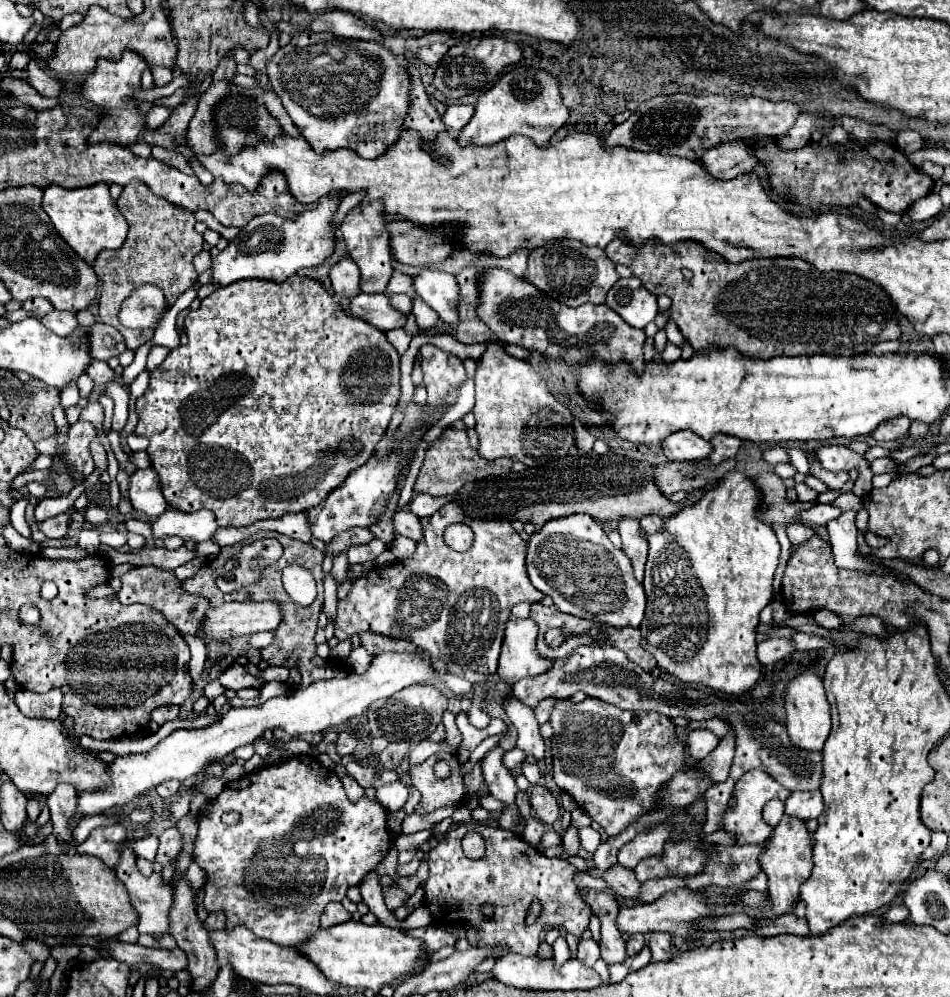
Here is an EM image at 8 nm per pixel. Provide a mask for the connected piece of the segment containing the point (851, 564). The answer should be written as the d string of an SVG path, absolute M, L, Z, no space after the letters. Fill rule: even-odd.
M845 511L839 519L833 519L827 525L835 565L839 565L843 569L857 569L857 571L863 571L863 573L873 571L873 573L879 573L879 575L893 575L891 571L887 573L881 565L875 565L875 563L871 563L871 561L857 555L855 515L857 515L857 511Z

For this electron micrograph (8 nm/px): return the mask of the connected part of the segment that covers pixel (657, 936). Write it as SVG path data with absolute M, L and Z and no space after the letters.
M651 933L649 935L649 949L653 953L653 961L667 961L671 959L671 935L669 933Z

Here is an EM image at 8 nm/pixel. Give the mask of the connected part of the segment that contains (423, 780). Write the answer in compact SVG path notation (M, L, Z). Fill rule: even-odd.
M435 753L425 763L411 767L409 773L411 773L413 785L421 793L421 801L415 807L417 815L427 815L441 807L459 805L465 797L469 797L469 791L463 785L463 773L459 765L461 763L453 753ZM439 759L447 759L451 763L449 779L437 779L433 775L433 763Z

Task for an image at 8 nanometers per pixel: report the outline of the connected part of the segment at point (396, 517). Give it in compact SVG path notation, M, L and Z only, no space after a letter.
M407 509L395 511L393 517L391 517L391 521L393 521L395 533L405 535L405 537L409 537L409 539L413 539L413 541L419 541L419 539L421 539L421 525L419 525L419 519L417 519L411 511L407 511Z

